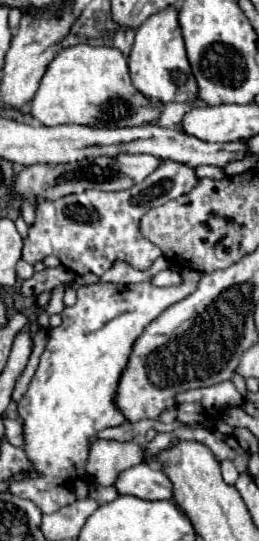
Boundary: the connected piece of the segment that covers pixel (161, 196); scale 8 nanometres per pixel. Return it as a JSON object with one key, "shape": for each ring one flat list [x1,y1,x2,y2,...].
{"shape":[[162,161,154,173,128,191,104,193,90,189,86,193,68,195,58,201,38,203,36,223,28,229,22,259,34,265,44,257,54,255,76,275,102,275,116,259,130,263,134,269,148,269,162,255,162,251,140,233,142,215,170,199,190,193,198,181,200,179,192,167,178,161]]}

